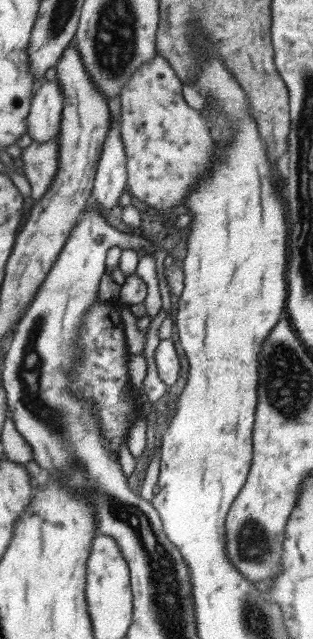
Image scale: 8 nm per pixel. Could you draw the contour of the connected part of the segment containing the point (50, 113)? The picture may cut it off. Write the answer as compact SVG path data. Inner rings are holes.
M56 77L44 80L34 90L30 100L29 112L25 119L26 133L32 142L42 143L57 137L62 108L62 89Z

